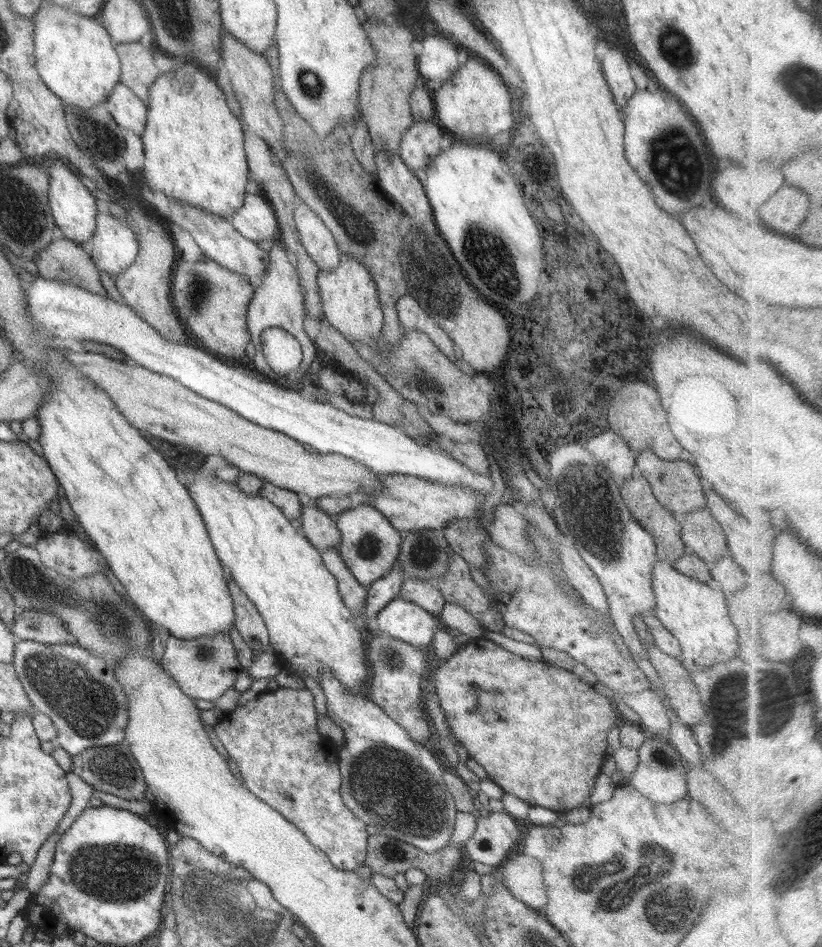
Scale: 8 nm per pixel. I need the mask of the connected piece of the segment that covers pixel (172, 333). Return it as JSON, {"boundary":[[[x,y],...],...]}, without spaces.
{"boundary":[[[120,198],[120,206],[132,218],[132,222],[138,228],[139,251],[136,260],[130,268],[124,269],[122,273],[116,275],[116,288],[126,300],[126,304],[138,313],[142,320],[152,325],[164,339],[178,344],[188,344],[192,342],[191,337],[186,331],[185,325],[176,314],[171,301],[171,284],[173,269],[178,261],[178,250],[174,249],[173,237],[170,236],[170,229],[164,228],[158,222],[157,213],[146,210],[136,204],[130,198]]]}

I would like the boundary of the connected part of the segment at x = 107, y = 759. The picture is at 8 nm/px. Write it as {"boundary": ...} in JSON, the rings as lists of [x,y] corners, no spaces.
{"boundary":[[[112,746],[112,750],[96,747],[86,748],[82,754],[72,756],[72,772],[82,777],[96,790],[108,792],[126,800],[144,800],[147,784],[141,767],[130,754],[124,754],[122,750],[120,752],[118,750],[120,750],[120,746]]]}

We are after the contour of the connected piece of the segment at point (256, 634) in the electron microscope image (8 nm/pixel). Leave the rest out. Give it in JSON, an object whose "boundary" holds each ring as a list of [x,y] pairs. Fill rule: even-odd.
{"boundary":[[[234,579],[227,580],[232,602],[234,603],[234,622],[250,649],[260,650],[269,646],[269,634],[263,616],[256,605],[244,594]]]}

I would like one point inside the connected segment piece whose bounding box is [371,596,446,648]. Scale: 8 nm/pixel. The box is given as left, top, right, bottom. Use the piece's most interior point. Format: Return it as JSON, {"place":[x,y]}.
{"place":[406,621]}

